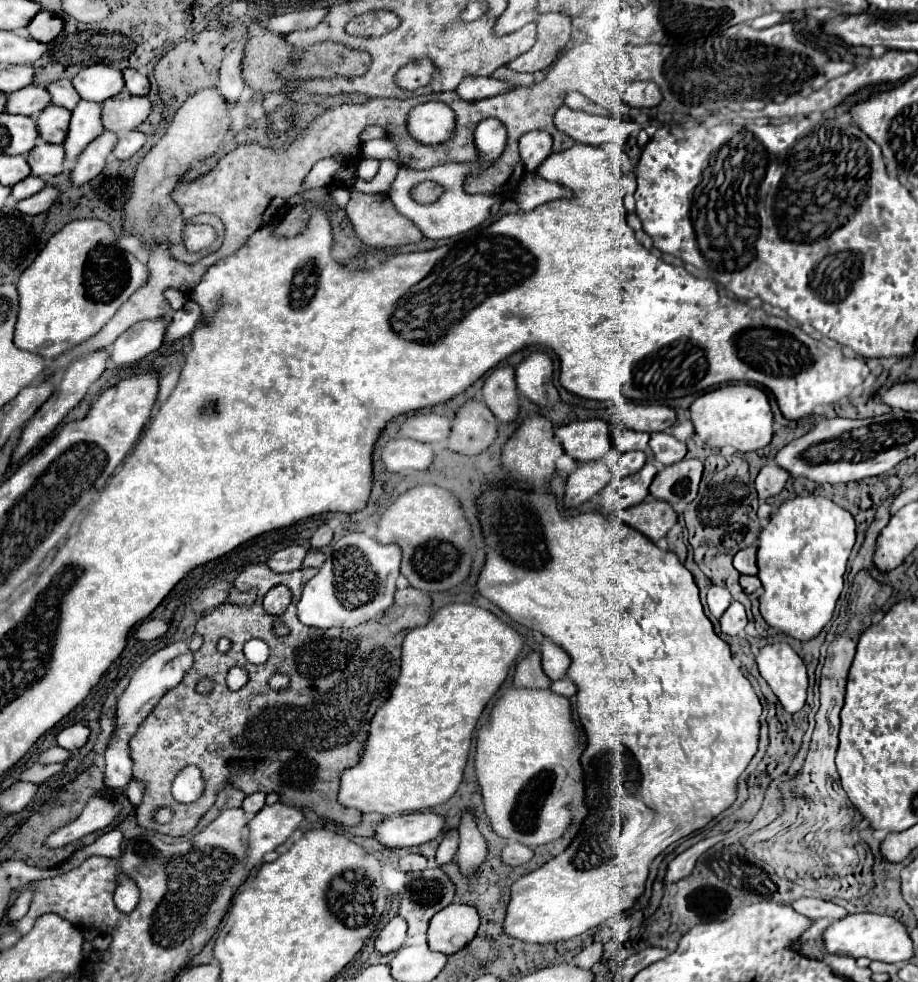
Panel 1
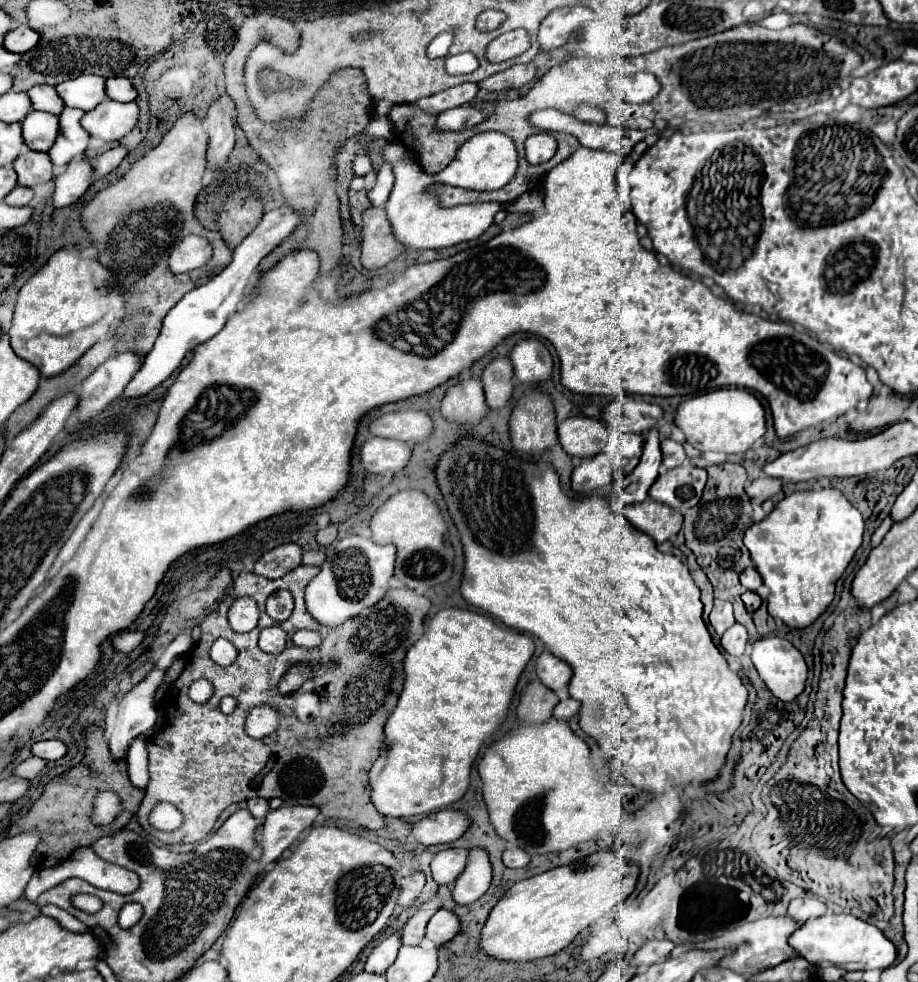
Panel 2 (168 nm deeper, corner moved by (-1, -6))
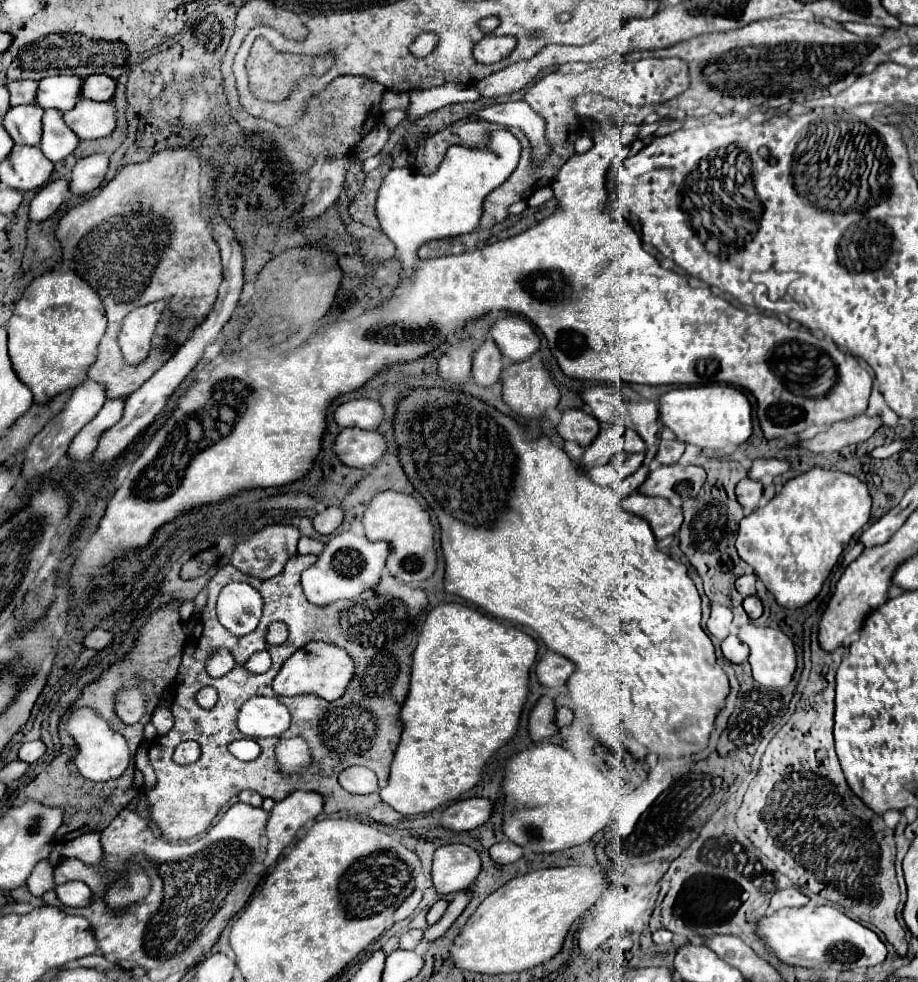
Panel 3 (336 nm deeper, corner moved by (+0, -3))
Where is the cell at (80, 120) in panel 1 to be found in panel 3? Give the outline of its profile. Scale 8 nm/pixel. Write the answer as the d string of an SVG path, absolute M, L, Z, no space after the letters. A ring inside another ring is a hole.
M57 108L45 110L43 116L43 138L41 138L41 152L51 160L59 162L65 160L77 148L79 138L71 132L63 120L63 112Z

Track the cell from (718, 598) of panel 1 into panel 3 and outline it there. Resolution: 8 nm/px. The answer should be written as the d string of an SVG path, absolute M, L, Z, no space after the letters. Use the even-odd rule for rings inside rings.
M721 604L711 606L711 616L707 620L707 630L713 636L717 636L719 640L725 640L731 632L731 622L733 622L733 614L727 606L721 606Z

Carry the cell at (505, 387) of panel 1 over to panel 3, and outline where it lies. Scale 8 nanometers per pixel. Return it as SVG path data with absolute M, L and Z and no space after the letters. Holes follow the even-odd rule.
M487 340L485 344L479 346L479 350L473 356L473 380L477 386L493 386L501 372L503 372L503 356L501 350L497 348L497 344L493 340Z

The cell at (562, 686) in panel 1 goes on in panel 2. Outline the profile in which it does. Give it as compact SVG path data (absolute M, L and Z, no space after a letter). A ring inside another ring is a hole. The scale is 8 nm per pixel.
M566 699L566 701L560 701L556 707L554 707L554 717L556 719L562 719L562 721L568 721L570 717L574 717L578 713L580 705L574 701L574 699Z

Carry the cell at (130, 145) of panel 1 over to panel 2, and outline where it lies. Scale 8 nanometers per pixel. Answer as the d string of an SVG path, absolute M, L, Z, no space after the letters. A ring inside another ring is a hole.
M122 145L100 153L100 155L92 161L94 179L102 179L102 177L106 177L108 173L112 173L112 171L120 165L120 161L122 161L126 155L128 155L128 149L122 147Z

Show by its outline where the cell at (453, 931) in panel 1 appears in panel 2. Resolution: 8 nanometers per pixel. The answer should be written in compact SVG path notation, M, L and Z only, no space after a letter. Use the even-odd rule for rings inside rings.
M440 909L438 913L434 913L428 921L426 927L426 937L432 939L436 945L442 945L446 941L450 941L456 933L460 931L460 921L452 911Z

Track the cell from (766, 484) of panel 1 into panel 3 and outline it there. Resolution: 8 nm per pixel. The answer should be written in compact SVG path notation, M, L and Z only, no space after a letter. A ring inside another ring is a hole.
M745 478L745 480L741 480L741 482L737 484L735 492L737 492L737 500L739 500L747 510L751 510L751 508L755 508L755 506L759 504L759 500L761 500L761 496L763 496L763 484L757 482L757 480Z

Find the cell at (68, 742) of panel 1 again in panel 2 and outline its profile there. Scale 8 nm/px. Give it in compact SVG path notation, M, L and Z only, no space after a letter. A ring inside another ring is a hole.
M38 741L32 745L32 755L46 759L46 761L56 761L62 755L66 755L66 745L62 741Z

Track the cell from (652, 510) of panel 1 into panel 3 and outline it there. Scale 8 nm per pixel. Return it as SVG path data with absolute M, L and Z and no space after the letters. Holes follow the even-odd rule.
M633 492L627 498L623 498L621 506L623 506L623 510L647 520L657 540L663 540L665 536L677 534L679 526L683 522L681 508L671 506L669 500L641 496L639 492Z

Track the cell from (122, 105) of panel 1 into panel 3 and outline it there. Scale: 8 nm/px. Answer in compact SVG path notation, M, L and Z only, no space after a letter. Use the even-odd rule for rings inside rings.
M81 100L73 110L65 112L67 126L83 140L109 136L117 126L117 108L113 102Z

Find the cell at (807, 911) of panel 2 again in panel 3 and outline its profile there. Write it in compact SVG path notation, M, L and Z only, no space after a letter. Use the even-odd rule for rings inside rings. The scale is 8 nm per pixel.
M787 888L787 890L779 890L773 896L769 912L781 910L781 908L795 908L795 906L803 906L803 904L809 904L809 898L805 894L801 894L799 890L795 890L795 888Z

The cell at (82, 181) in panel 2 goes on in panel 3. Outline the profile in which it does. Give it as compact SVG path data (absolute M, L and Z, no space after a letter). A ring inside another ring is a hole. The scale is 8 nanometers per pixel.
M59 178L49 182L31 202L29 206L29 218L31 220L45 220L49 218L65 200L65 196L69 194L69 180L67 178Z

